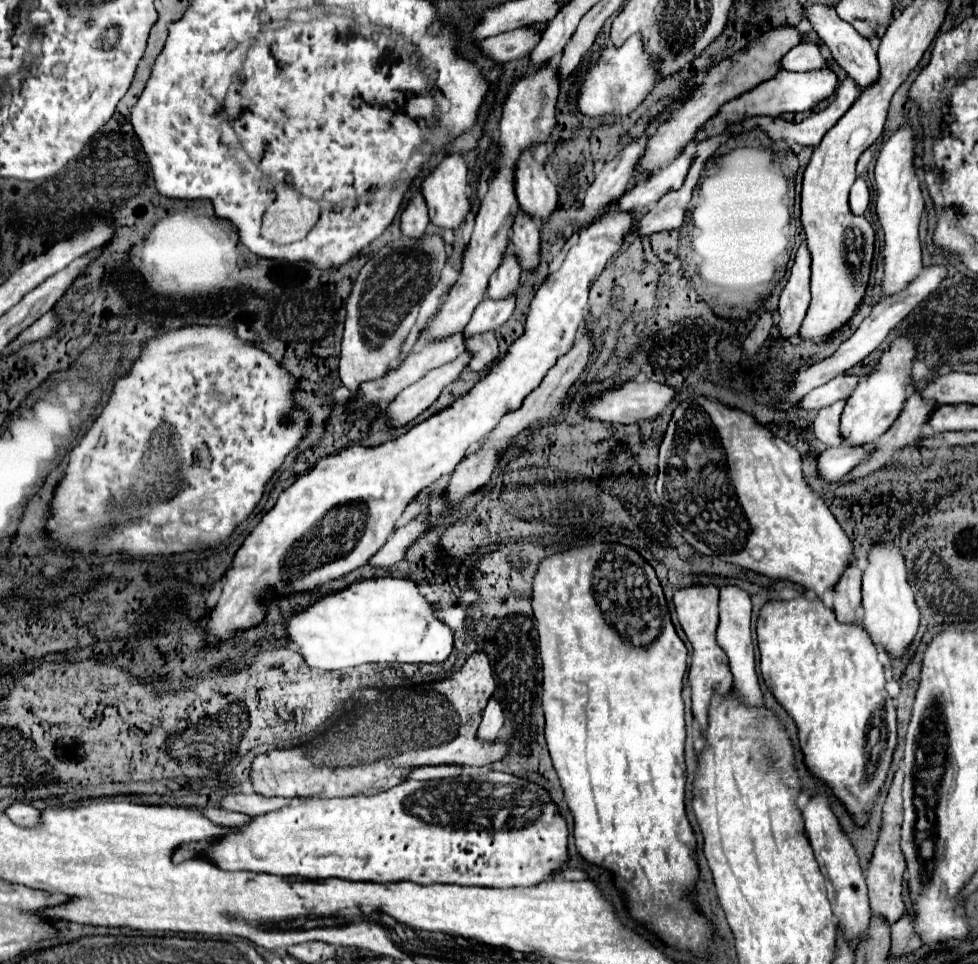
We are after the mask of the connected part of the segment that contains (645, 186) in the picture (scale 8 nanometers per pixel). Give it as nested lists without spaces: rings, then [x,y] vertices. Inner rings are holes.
[[[686,148],[684,154],[676,156],[670,164],[666,164],[658,174],[652,174],[648,180],[638,182],[638,186],[634,186],[632,190],[628,190],[620,202],[618,208],[624,212],[640,212],[644,208],[648,208],[650,204],[658,202],[664,194],[678,190],[684,184],[684,178],[692,166],[696,158],[694,148]]]

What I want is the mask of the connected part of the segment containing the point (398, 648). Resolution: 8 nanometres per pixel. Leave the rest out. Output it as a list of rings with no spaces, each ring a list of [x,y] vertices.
[[[378,578],[362,580],[350,588],[328,594],[312,604],[306,612],[292,614],[288,620],[288,636],[300,648],[300,654],[312,668],[342,670],[360,664],[442,664],[454,650],[454,632],[438,618],[436,606],[418,590],[418,584],[408,578]]]

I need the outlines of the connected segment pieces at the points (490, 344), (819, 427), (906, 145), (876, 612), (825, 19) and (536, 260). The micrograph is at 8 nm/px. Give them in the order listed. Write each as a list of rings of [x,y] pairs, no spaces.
[[[486,332],[486,336],[474,336],[472,340],[466,340],[466,350],[474,354],[474,360],[470,364],[470,370],[484,372],[498,360],[498,342],[494,338],[494,332]]]
[[[836,401],[834,404],[819,410],[814,418],[814,434],[820,442],[830,446],[840,446],[842,440],[838,436],[838,422],[846,401]]]
[[[900,126],[880,150],[876,162],[876,216],[880,220],[886,240],[880,298],[888,298],[902,292],[922,272],[918,224],[924,212],[924,200],[922,200],[920,180],[914,174],[912,156],[914,156],[914,134],[908,126]]]
[[[874,546],[868,558],[868,568],[862,574],[862,606],[864,606],[864,630],[876,646],[880,646],[892,660],[902,658],[920,626],[920,612],[914,602],[906,578],[906,566],[896,546]]]
[[[810,4],[806,8],[806,20],[810,22],[812,30],[818,32],[820,40],[830,48],[834,60],[846,70],[846,74],[860,86],[860,88],[868,88],[868,84],[874,84],[878,78],[878,60],[876,60],[876,50],[874,46],[864,40],[848,22],[840,20],[838,14],[822,4]]]
[[[520,212],[512,226],[512,248],[524,272],[534,272],[540,264],[540,228]]]

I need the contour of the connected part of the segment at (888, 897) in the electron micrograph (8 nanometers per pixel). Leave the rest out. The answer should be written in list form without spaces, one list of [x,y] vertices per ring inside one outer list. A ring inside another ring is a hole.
[[[898,770],[894,776],[894,782],[890,786],[886,804],[884,804],[884,822],[878,836],[878,844],[874,848],[874,856],[870,862],[870,868],[866,872],[866,884],[868,884],[868,896],[870,896],[870,908],[876,916],[884,918],[886,924],[894,924],[904,916],[904,898],[902,898],[902,876],[906,870],[904,854],[900,850],[900,826],[902,826],[902,778],[904,772]]]

